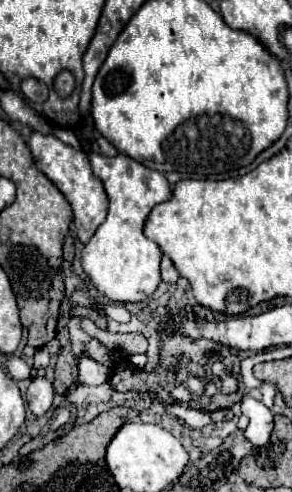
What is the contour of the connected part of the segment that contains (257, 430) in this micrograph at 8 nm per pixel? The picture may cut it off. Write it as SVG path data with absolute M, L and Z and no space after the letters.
M247 398L241 402L241 410L245 416L249 416L249 426L245 428L245 438L253 444L253 448L263 448L269 444L269 438L273 434L273 412L263 406L259 400Z

